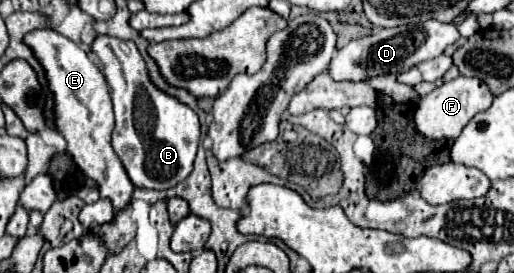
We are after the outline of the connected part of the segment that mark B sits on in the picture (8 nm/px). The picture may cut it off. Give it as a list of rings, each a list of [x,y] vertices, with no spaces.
[[[98,36],[90,52],[96,56],[110,86],[116,126],[112,144],[136,188],[168,190],[186,180],[192,172],[200,142],[200,122],[194,110],[176,98],[160,92],[148,78],[146,64],[134,42]]]

